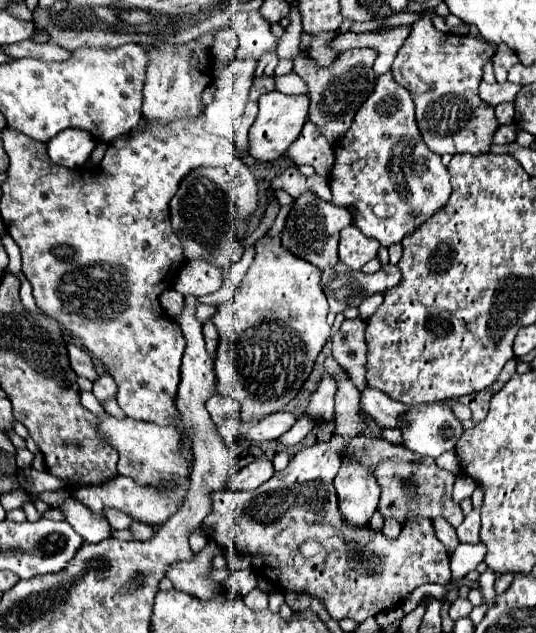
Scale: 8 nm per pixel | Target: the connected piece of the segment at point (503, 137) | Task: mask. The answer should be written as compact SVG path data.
M515 124L499 126L497 132L493 134L493 144L509 144L509 142L515 142L515 132L517 132L517 126Z

